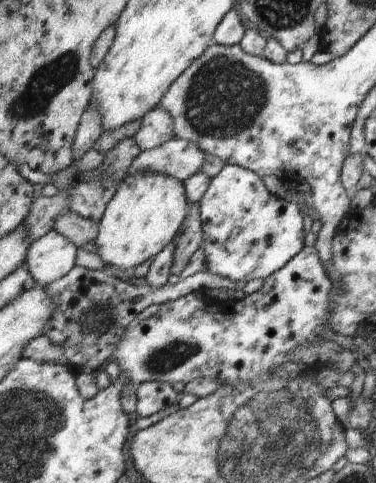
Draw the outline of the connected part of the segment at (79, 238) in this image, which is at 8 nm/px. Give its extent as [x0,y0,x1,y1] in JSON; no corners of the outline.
[54,209,98,248]

